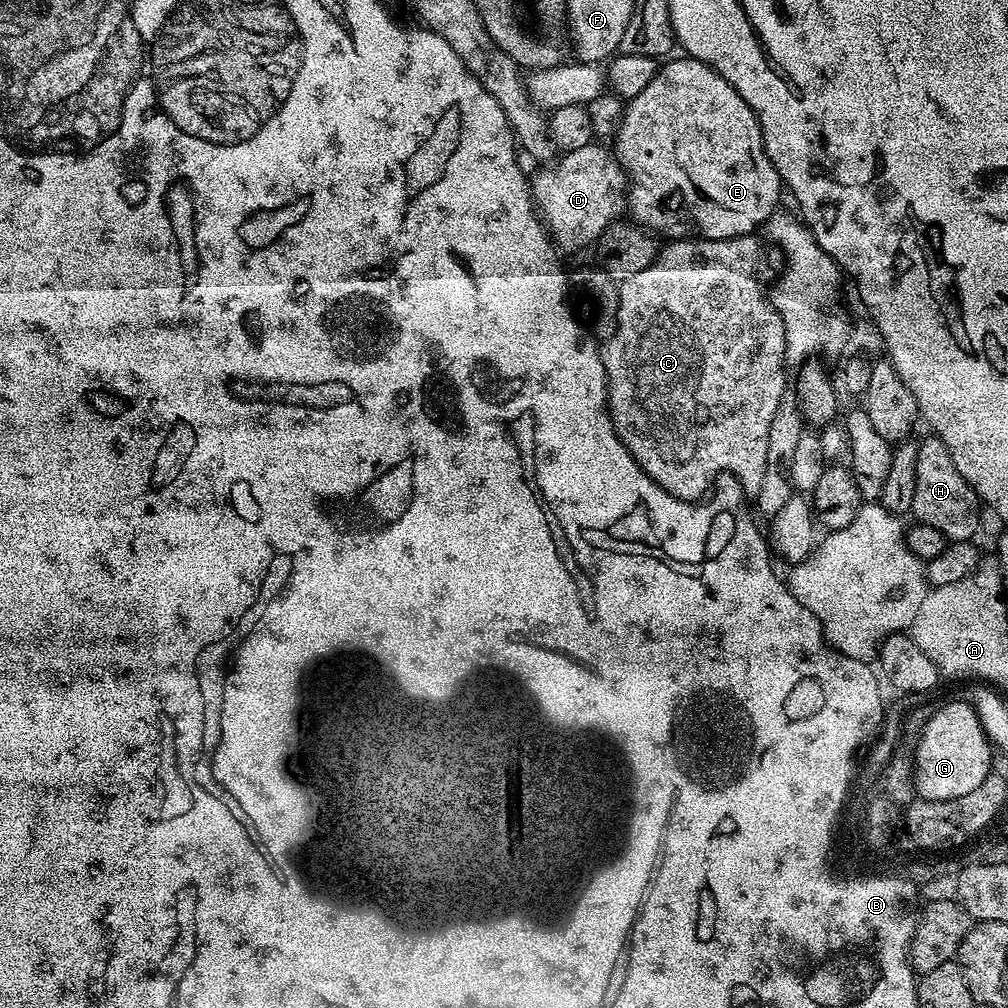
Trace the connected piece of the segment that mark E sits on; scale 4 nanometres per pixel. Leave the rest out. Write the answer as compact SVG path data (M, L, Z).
M683 58L684 60L669 59L669 64L661 63L656 69L656 76L646 82L646 90L638 94L632 100L627 101L624 109L624 117L620 120L620 128L614 137L614 151L616 158L624 169L626 177L626 212L633 221L642 228L647 228L649 232L657 237L671 238L672 240L682 240L685 238L703 238L705 240L729 240L735 236L747 236L755 233L756 227L767 225L767 222L775 212L781 207L780 188L782 181L780 171L774 166L774 162L768 157L768 151L764 145L764 132L760 129L760 119L750 110L750 106L730 86L722 74L715 72L708 64L703 64L700 60Z

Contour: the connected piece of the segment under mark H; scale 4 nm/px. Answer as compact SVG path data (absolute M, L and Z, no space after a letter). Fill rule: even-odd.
M932 434L929 437L929 440L919 441L916 449L918 486L914 486L914 506L911 515L916 516L915 519L919 523L934 526L934 530L942 530L942 534L949 542L972 540L980 528L982 501L966 482L966 478L958 474L958 466L954 466L954 458L939 436Z

